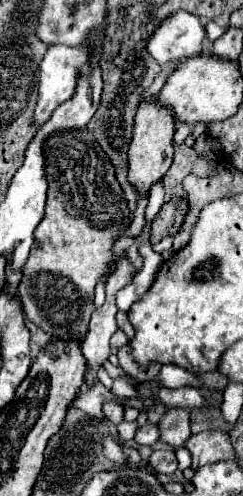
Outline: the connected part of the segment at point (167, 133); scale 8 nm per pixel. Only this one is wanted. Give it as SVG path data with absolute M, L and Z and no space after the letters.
M157 100L143 102L135 114L133 126L133 140L129 144L129 182L141 196L149 196L153 184L163 180L165 172L173 162L173 132L175 122L167 108L159 106Z

